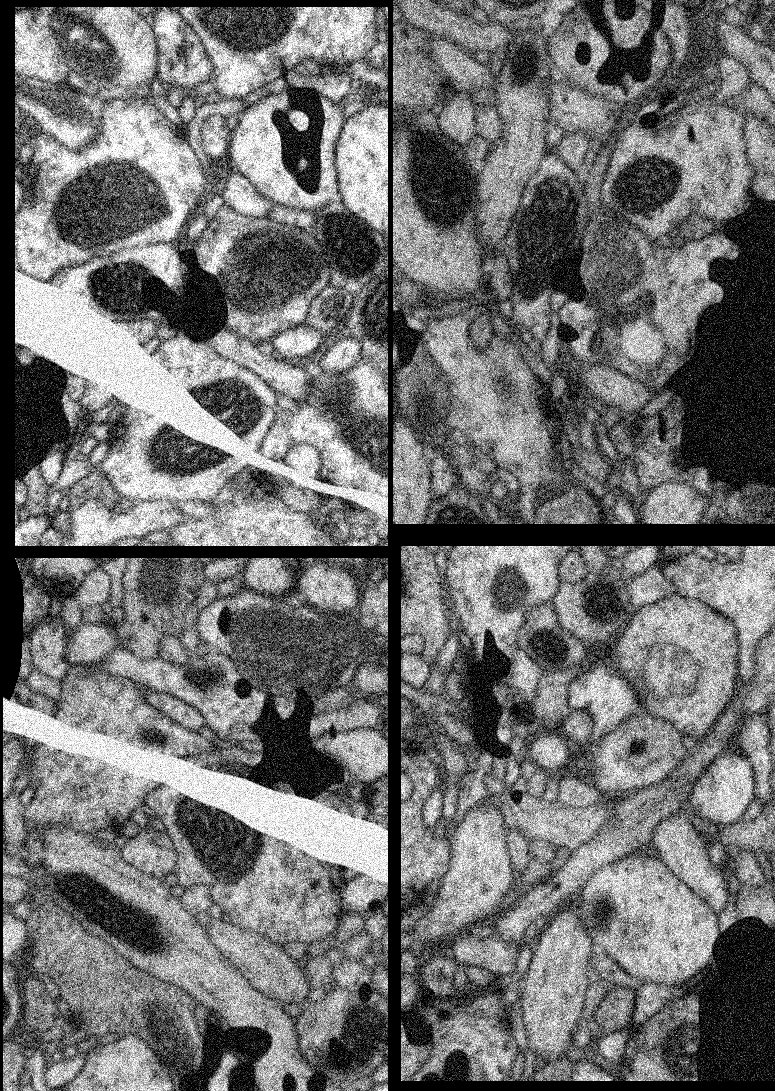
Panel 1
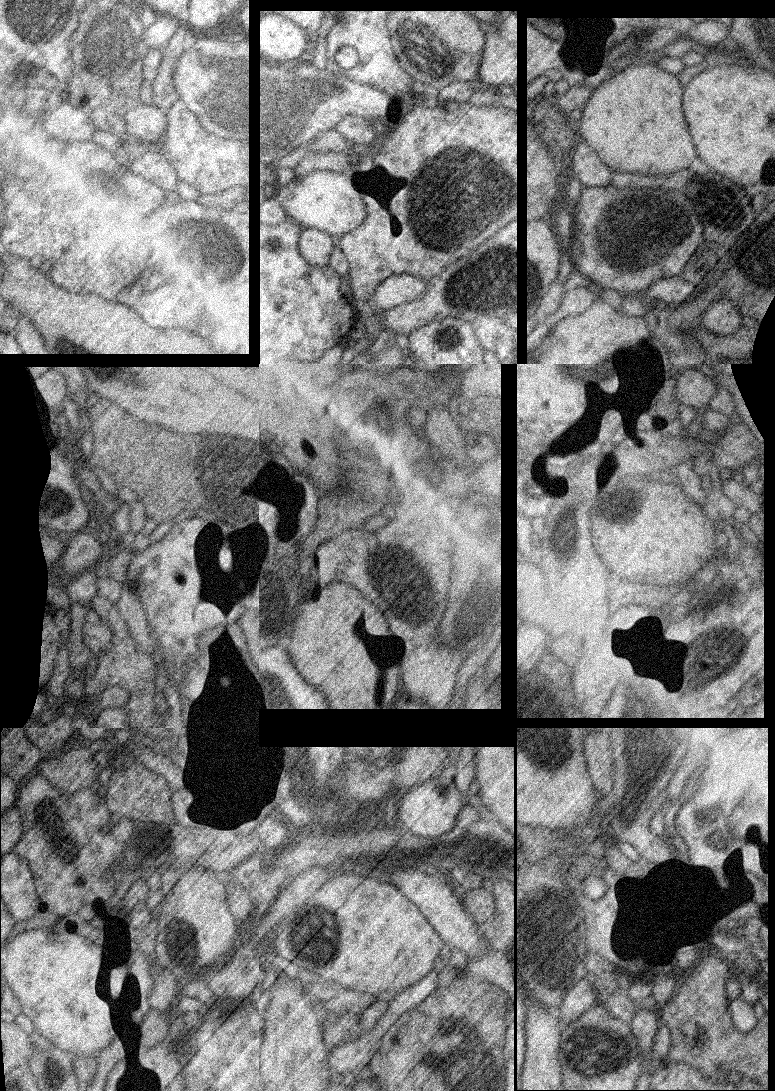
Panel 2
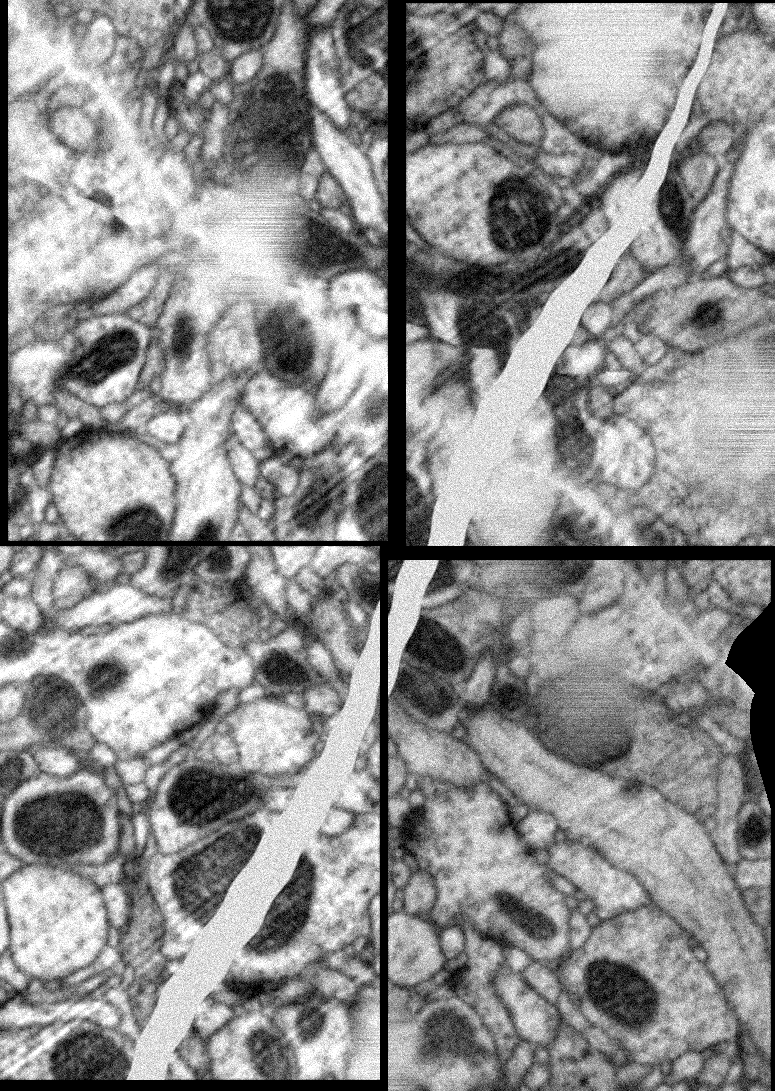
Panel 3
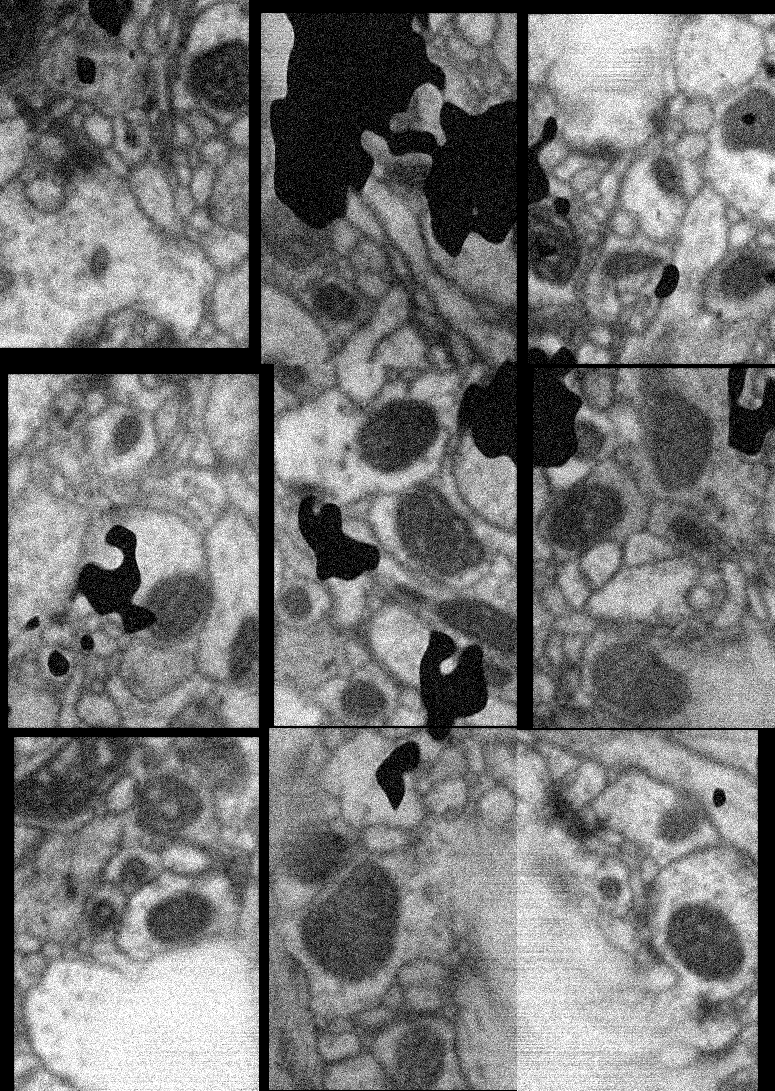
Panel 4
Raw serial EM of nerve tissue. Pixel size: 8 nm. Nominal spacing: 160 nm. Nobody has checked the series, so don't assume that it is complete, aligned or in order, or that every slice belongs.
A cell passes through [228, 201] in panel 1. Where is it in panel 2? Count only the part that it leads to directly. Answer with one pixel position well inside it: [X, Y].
[587, 166]

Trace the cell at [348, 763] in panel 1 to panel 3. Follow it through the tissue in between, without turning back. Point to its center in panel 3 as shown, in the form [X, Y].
[407, 950]

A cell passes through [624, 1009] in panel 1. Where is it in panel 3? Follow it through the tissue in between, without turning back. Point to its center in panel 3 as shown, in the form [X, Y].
[521, 122]

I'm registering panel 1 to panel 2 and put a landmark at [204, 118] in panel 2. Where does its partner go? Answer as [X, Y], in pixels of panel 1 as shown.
[249, 674]

